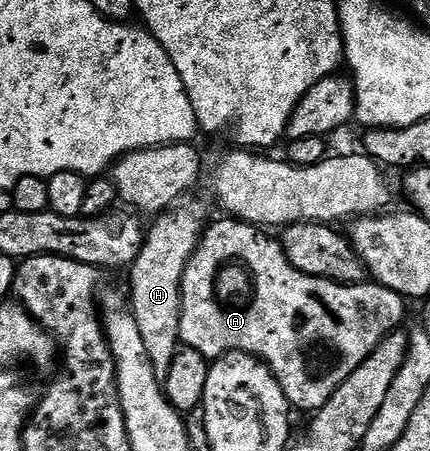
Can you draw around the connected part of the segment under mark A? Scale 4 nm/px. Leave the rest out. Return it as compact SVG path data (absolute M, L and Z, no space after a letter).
M238 219L223 220L227 221L212 220L208 224L203 236L199 239L199 246L195 248L194 255L191 256L185 267L183 290L181 291L179 340L182 344L193 347L193 351L201 351L201 355L205 355L209 359L223 357L227 353L248 353L259 358L271 369L277 383L285 391L288 406L294 407L296 410L299 408L318 411L321 407L325 407L325 403L331 398L333 391L337 391L337 387L341 387L341 383L345 383L345 379L349 379L349 375L353 375L353 371L357 371L357 367L361 367L361 363L365 363L365 359L369 359L369 355L381 341L402 326L399 324L403 321L404 298L376 283L340 285L339 282L328 281L325 277L305 275L291 266L282 244L276 238L274 241L273 238L266 237L263 234L266 232L260 226Z

